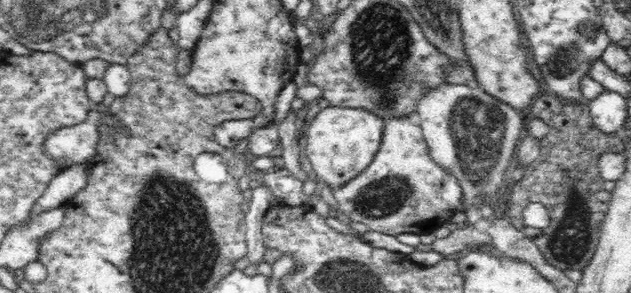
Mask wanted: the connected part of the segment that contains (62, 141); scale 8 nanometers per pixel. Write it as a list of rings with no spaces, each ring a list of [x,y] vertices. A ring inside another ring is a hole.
[[[90,110],[87,119],[75,126],[56,130],[44,143],[57,167],[69,167],[73,163],[89,163],[97,154],[101,113]]]

